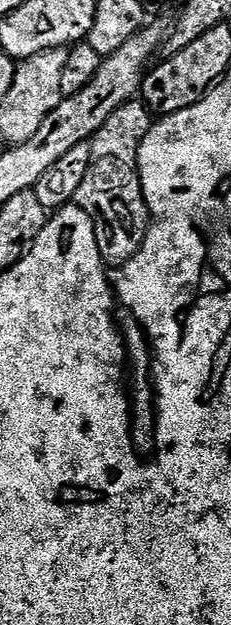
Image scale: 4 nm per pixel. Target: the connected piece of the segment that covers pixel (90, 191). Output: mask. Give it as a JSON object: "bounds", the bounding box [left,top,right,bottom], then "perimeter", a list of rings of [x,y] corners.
{"bounds":[75,99,153,266],"perimeter":[[[139,99],[124,104],[93,134],[92,161],[86,170],[82,186],[78,186],[75,203],[86,210],[94,222],[98,250],[105,265],[123,266],[132,261],[148,232],[150,217],[148,203],[144,201],[144,187],[140,181],[140,147],[152,129],[153,113]]]}

